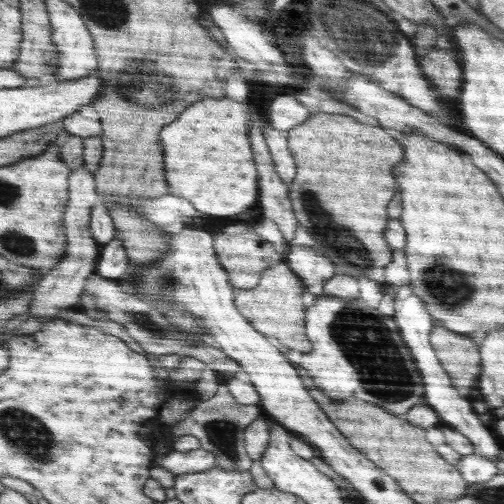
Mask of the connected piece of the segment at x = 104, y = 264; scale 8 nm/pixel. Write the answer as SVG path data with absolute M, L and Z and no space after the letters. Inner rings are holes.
M116 235L102 248L103 250L99 254L99 264L95 267L94 274L120 280L121 276L129 269L130 264L123 241Z

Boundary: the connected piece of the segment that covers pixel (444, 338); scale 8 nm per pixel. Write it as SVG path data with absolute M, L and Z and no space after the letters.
M436 326L430 334L430 344L454 386L472 386L476 382L480 356L478 344L472 338Z

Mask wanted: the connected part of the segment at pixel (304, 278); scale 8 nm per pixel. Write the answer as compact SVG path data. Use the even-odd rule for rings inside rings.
M294 246L290 252L286 252L286 260L290 270L294 271L304 284L324 284L337 272L334 272L334 264L324 256L312 256L308 252L308 246Z

